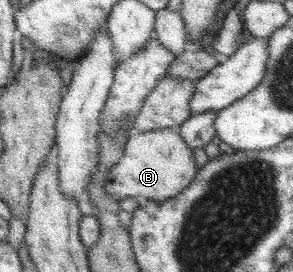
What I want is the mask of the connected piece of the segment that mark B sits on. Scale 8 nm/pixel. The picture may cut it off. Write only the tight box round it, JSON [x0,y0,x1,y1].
[104,129,197,205]

